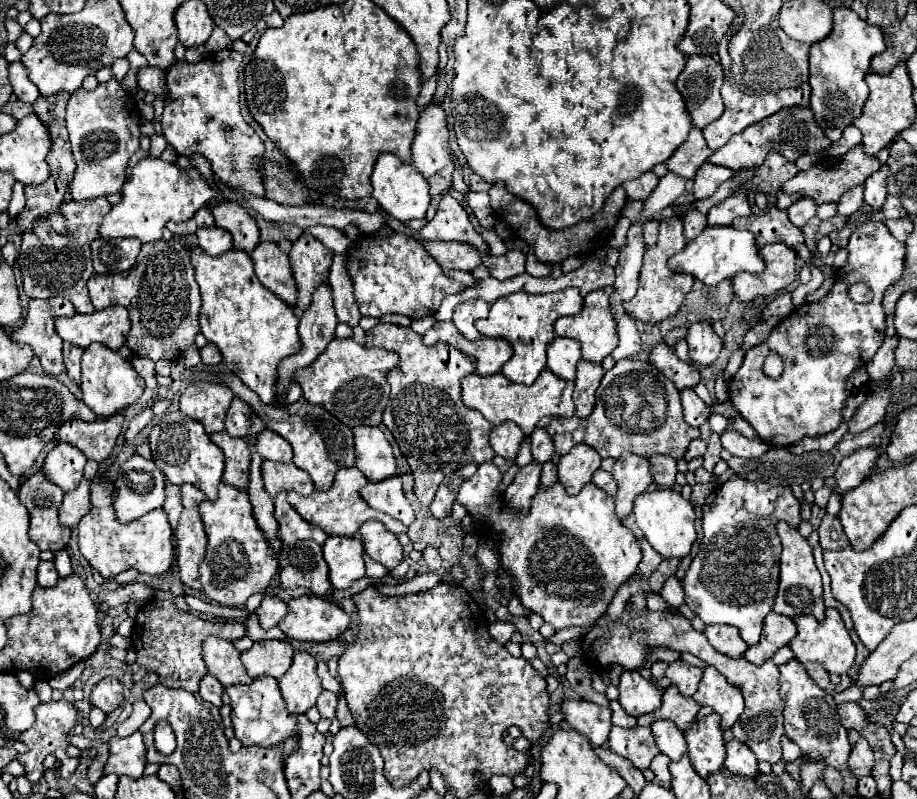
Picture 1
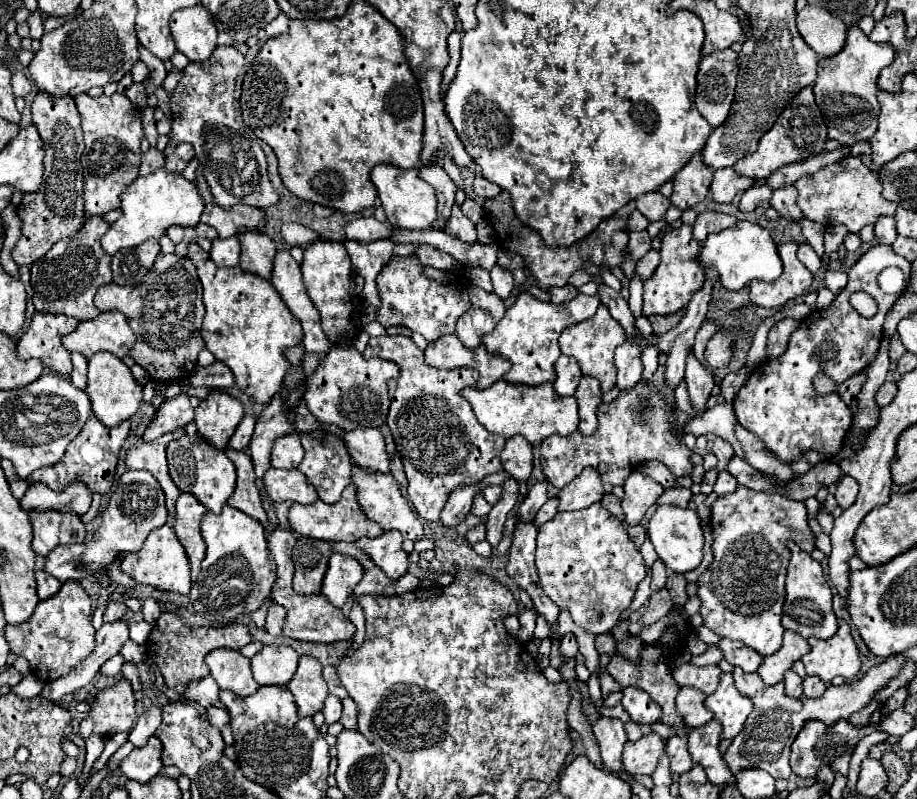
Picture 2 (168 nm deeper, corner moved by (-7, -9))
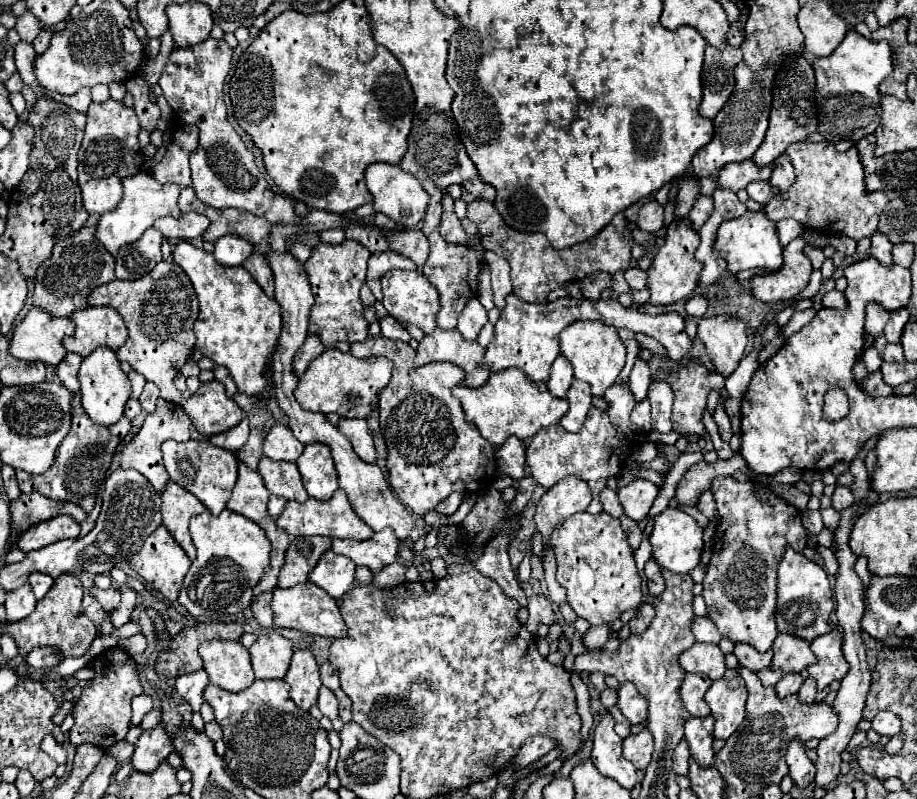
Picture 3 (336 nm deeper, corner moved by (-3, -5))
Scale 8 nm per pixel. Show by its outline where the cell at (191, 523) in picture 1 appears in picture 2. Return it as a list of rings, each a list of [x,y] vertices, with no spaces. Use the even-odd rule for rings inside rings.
[[[181,493],[177,497],[177,511],[175,511],[175,535],[181,541],[181,545],[187,551],[189,565],[191,565],[191,577],[193,581],[199,575],[201,561],[205,557],[205,541],[199,531],[201,517],[207,513],[205,505],[201,505],[193,495]]]

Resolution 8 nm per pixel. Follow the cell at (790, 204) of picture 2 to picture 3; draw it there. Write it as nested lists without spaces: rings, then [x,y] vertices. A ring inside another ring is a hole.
[[[787,155],[777,157],[777,163],[773,163],[773,165],[775,165],[775,169],[773,169],[773,173],[771,173],[769,183],[771,183],[773,187],[777,187],[777,195],[781,197],[781,195],[785,195],[785,193],[791,189],[791,185],[795,183],[795,173],[793,173],[793,165],[791,165],[791,161],[789,161]]]

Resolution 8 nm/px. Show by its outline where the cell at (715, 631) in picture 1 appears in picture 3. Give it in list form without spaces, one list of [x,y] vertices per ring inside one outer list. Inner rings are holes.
[[[735,643],[735,651],[733,653],[739,659],[739,665],[745,665],[745,667],[749,667],[753,671],[761,671],[761,669],[769,667],[771,665],[771,657],[773,657],[771,651],[759,653],[757,649],[753,649],[747,643]]]

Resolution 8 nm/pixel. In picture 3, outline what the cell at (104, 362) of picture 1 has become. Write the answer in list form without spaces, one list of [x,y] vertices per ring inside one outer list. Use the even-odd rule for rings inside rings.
[[[97,347],[91,355],[87,355],[79,369],[81,383],[81,403],[85,413],[99,425],[113,425],[123,417],[125,403],[131,397],[131,383],[127,375],[119,367],[117,355],[109,347]]]

